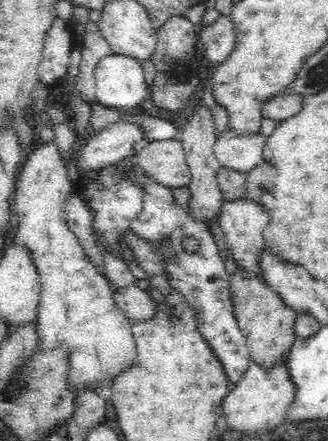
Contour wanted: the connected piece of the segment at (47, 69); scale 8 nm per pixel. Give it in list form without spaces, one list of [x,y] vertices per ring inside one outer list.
[[[56,18],[48,30],[41,62],[38,64],[39,81],[50,89],[59,78],[65,77],[69,56],[73,50],[74,31],[72,24]]]

